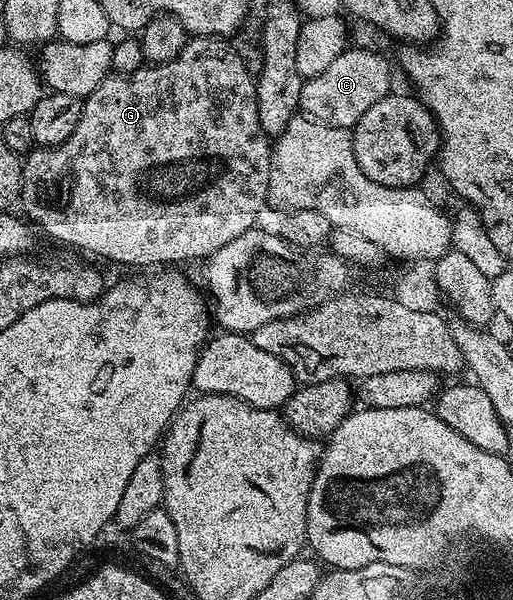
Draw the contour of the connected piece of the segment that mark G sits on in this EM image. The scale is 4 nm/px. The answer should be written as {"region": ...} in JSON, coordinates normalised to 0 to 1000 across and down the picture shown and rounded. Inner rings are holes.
{"region":[[[388,58],[370,63],[361,80],[339,100],[304,108],[281,108],[251,123],[214,122],[191,142],[177,157],[166,160],[162,167],[162,188],[154,195],[154,208],[146,208],[146,222],[138,222],[138,228],[131,228],[131,235],[123,235],[113,245],[72,245],[55,253],[47,260],[41,273],[41,328],[39,343],[49,343],[47,357],[74,380],[82,378],[92,390],[103,398],[113,398],[119,405],[129,405],[135,412],[152,412],[158,418],[175,418],[181,425],[191,425],[197,432],[214,432],[220,438],[238,438],[244,445],[306,445],[312,438],[361,438],[366,432],[405,433],[409,425],[417,425],[427,415],[435,415],[435,408],[442,408],[448,402],[458,402],[458,395],[474,395],[474,388],[495,383],[503,377],[501,363],[509,358],[509,350],[519,350],[520,333],[524,330],[524,280],[528,277],[528,232],[519,225],[517,217],[505,208],[505,182],[501,180],[501,140],[497,137],[495,120],[485,120],[485,112],[444,78],[441,67],[431,62],[413,58]]]}

